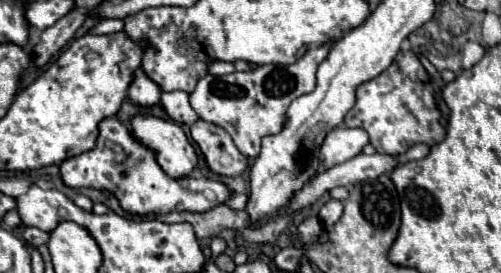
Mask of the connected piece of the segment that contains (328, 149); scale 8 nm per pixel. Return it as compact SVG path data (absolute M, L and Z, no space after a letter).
M339 125L333 129L321 147L321 165L325 169L331 169L343 161L349 161L351 157L359 155L363 147L369 143L367 131L363 129L347 129Z

